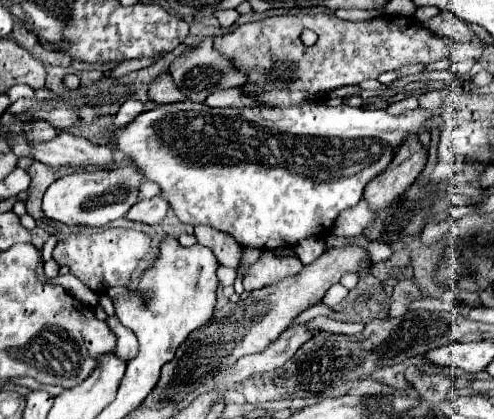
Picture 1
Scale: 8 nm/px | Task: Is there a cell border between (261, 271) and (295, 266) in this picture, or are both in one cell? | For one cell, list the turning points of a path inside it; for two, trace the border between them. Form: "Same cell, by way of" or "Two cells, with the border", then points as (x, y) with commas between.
Same cell, by way of (278, 271)

